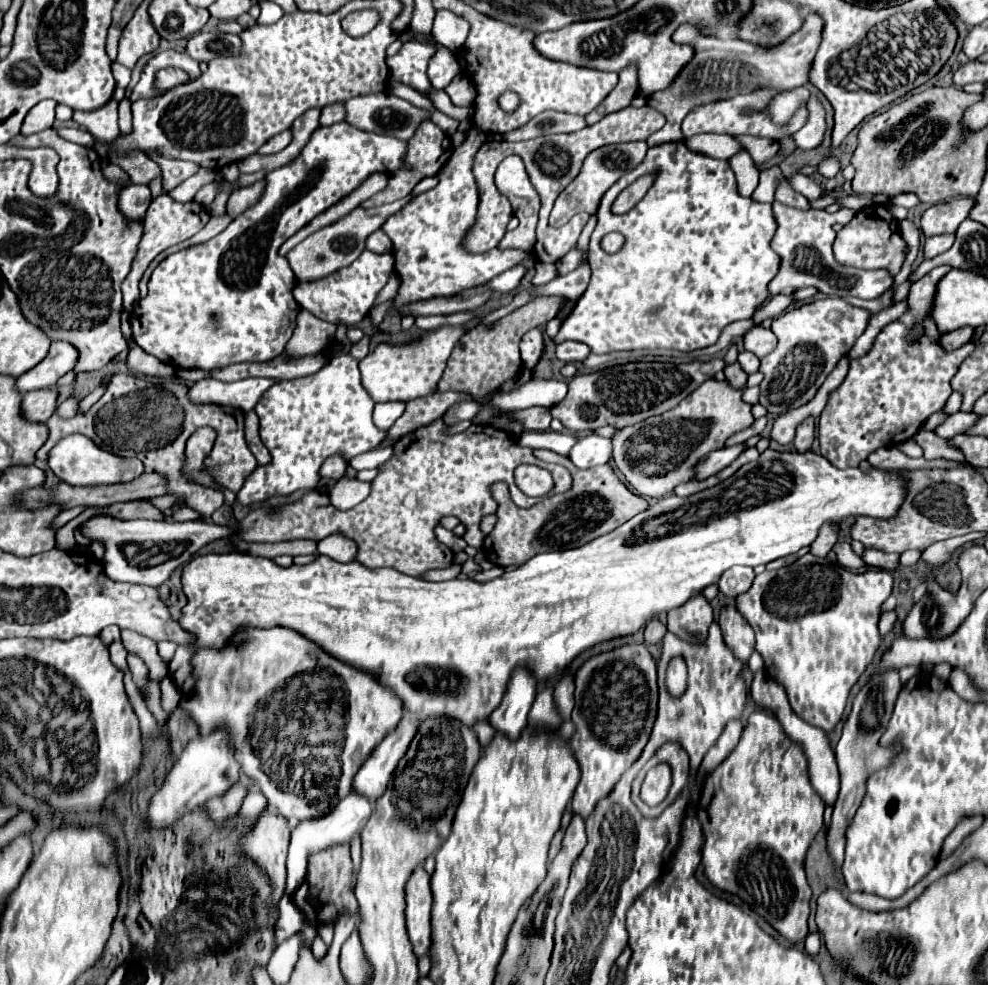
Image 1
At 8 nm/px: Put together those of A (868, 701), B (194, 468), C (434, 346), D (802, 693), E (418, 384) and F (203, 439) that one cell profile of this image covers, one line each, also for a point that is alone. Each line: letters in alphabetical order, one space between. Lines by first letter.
A
B F
C E
D

